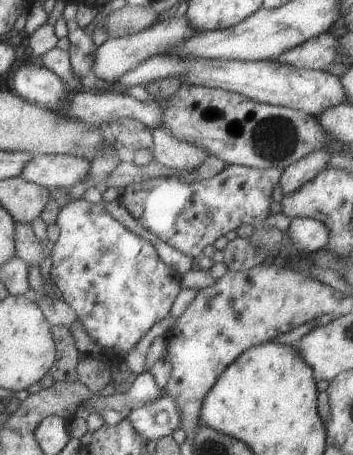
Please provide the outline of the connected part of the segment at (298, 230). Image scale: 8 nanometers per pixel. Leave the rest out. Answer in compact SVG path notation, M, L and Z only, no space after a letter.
M290 218L288 227L292 248L300 253L311 253L329 245L329 229L322 221L311 218Z

